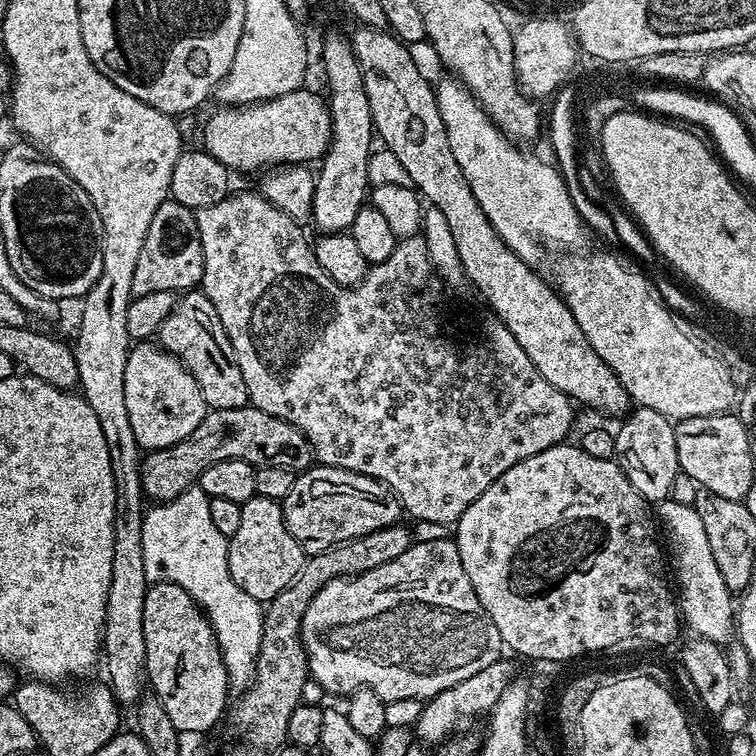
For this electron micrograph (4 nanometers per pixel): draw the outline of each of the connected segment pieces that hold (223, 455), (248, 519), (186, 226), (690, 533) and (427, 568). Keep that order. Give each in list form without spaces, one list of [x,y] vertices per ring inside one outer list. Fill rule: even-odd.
[[[214,408],[185,440],[169,448],[151,449],[141,459],[141,490],[152,502],[173,500],[193,487],[201,474],[214,466],[214,462],[223,460],[244,460],[253,466],[273,464],[296,470],[296,460],[300,460],[304,452],[292,452],[292,444],[301,443],[302,437],[297,428],[266,414],[261,408]]]
[[[252,496],[240,505],[242,519],[238,531],[228,541],[228,565],[234,582],[250,598],[261,602],[271,602],[282,590],[292,585],[297,574],[304,569],[306,553],[290,534],[284,521],[284,510],[279,500],[265,496]]]
[[[167,199],[154,214],[150,230],[142,242],[142,254],[138,254],[138,266],[134,266],[132,279],[133,297],[155,292],[176,292],[180,288],[192,290],[204,279],[204,250],[200,230],[193,209]]]
[[[670,498],[659,501],[660,516],[668,527],[668,540],[672,543],[672,556],[676,559],[676,568],[680,571],[680,592],[682,599],[678,608],[682,620],[693,629],[695,635],[709,638],[721,638],[734,628],[733,593],[728,591],[726,582],[722,582],[722,574],[718,574],[718,562],[714,562],[714,554],[710,554],[710,542],[707,541],[706,526],[693,506],[682,506],[682,502],[674,502]]]
[[[452,538],[413,543],[398,558],[369,568],[355,578],[333,578],[310,602],[304,615],[302,639],[305,649],[310,650],[308,666],[315,679],[317,676],[324,684],[336,684],[352,676],[353,685],[372,688],[385,702],[427,702],[440,692],[467,685],[471,675],[502,656],[498,626],[478,602]]]

